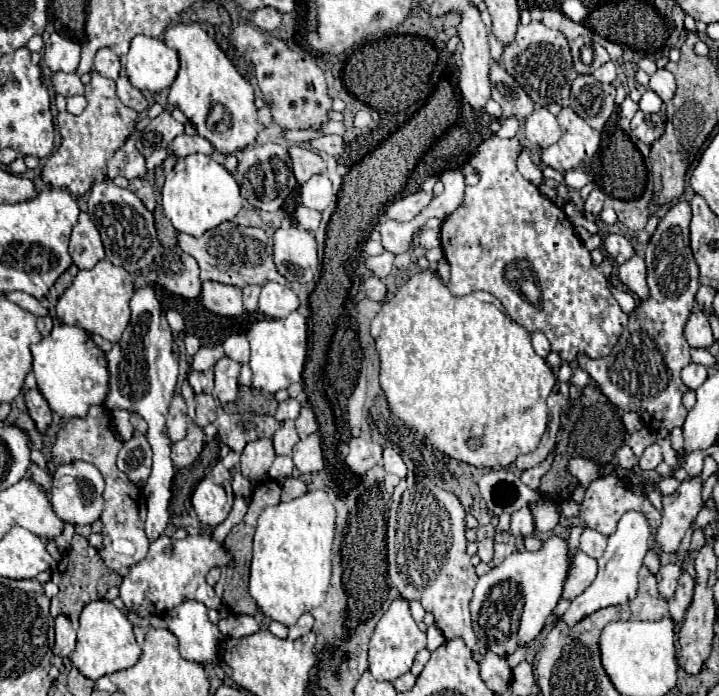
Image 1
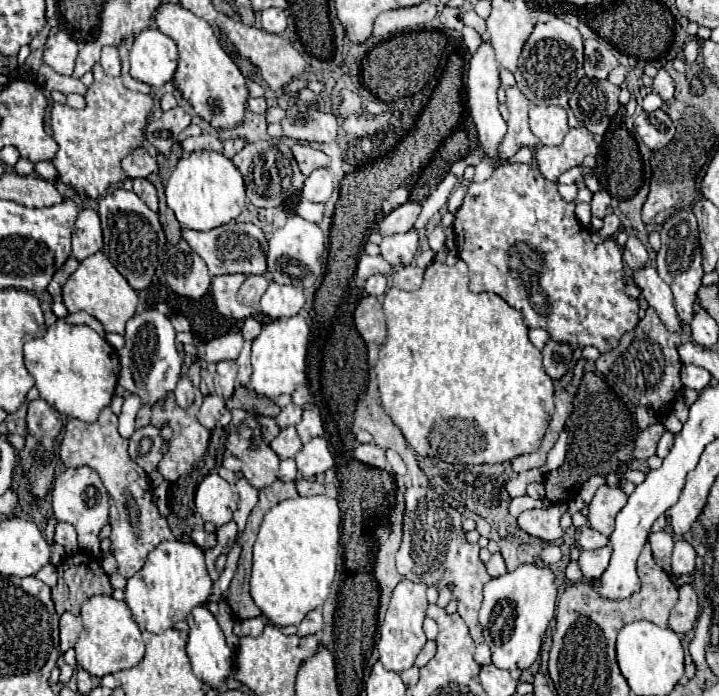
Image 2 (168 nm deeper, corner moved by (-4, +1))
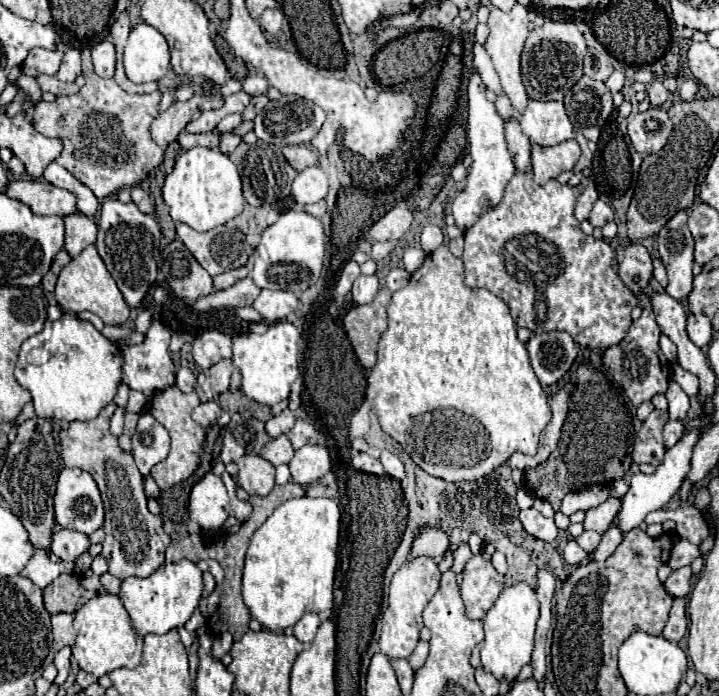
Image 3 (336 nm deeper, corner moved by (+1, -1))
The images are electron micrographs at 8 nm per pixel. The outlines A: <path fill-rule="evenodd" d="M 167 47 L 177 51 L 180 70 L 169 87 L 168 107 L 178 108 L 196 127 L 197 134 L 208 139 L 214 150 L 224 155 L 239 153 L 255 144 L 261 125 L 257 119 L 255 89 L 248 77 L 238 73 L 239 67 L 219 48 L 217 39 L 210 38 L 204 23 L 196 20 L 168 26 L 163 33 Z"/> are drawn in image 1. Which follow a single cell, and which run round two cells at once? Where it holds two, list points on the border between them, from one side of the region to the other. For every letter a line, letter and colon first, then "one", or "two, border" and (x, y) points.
A: one

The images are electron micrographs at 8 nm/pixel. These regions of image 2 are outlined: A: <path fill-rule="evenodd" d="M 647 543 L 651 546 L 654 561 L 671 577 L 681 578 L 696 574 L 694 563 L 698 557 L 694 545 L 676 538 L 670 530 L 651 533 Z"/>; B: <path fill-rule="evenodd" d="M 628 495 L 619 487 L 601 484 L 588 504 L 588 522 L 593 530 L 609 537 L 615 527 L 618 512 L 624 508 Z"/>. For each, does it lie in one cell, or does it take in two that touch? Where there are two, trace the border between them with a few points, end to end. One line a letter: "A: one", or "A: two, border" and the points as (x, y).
A: two, border (676, 538), (673, 543), (669, 572)
B: one

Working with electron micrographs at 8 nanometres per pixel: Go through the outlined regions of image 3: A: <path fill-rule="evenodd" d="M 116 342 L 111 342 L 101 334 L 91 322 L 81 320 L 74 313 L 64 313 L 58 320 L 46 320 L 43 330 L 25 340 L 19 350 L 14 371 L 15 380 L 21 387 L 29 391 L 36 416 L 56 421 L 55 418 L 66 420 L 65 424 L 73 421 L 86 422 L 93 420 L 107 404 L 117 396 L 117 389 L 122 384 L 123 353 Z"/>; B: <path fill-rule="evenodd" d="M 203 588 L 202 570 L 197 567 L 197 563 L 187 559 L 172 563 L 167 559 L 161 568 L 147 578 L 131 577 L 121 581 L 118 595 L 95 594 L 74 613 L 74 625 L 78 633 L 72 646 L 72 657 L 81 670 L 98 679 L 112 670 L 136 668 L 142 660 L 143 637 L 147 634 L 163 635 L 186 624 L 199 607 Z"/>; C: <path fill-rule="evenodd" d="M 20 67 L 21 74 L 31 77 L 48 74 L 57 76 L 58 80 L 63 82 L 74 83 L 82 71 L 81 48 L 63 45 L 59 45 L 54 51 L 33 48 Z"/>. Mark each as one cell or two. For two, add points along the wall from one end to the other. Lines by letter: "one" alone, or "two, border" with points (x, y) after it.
A: one
B: two, border (118, 594), (120, 602), (130, 617), (132, 627), (142, 637)
C: two, border (65, 47), (59, 67), (54, 75)

